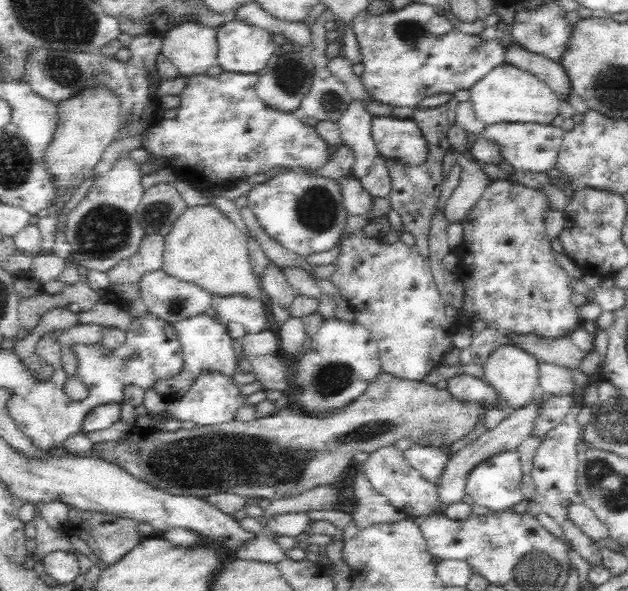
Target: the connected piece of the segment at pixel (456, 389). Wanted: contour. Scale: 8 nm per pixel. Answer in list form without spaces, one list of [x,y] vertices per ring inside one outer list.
[[[457,375],[448,380],[447,390],[452,392],[456,400],[481,402],[486,399],[487,403],[493,404],[500,401],[497,391],[481,379],[475,379],[471,375]]]

